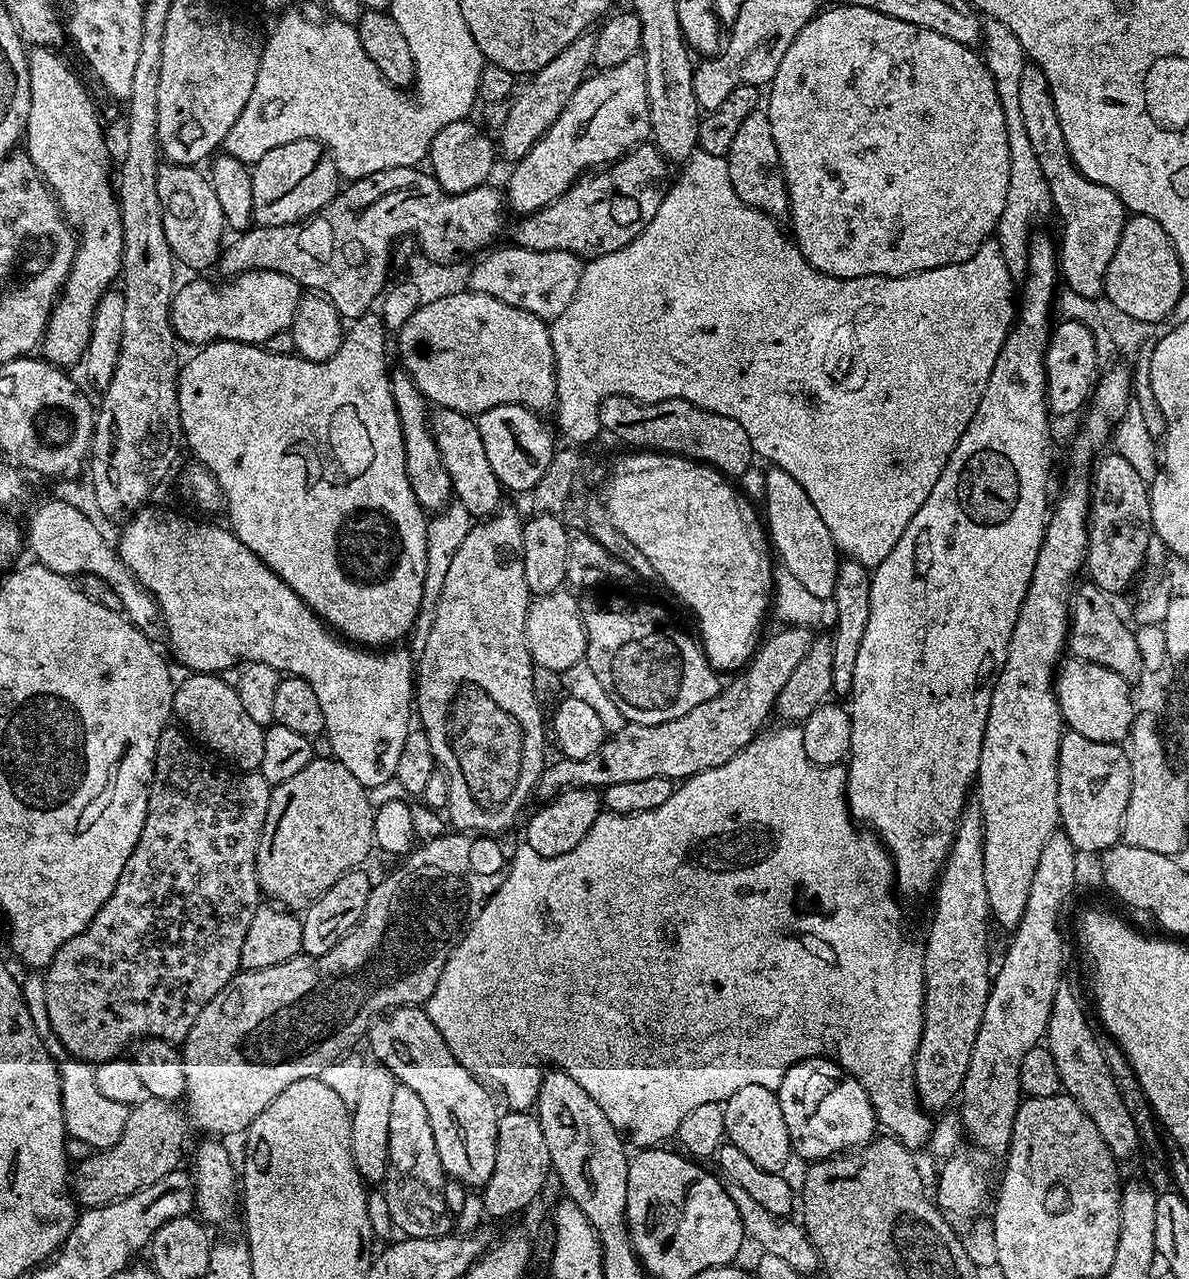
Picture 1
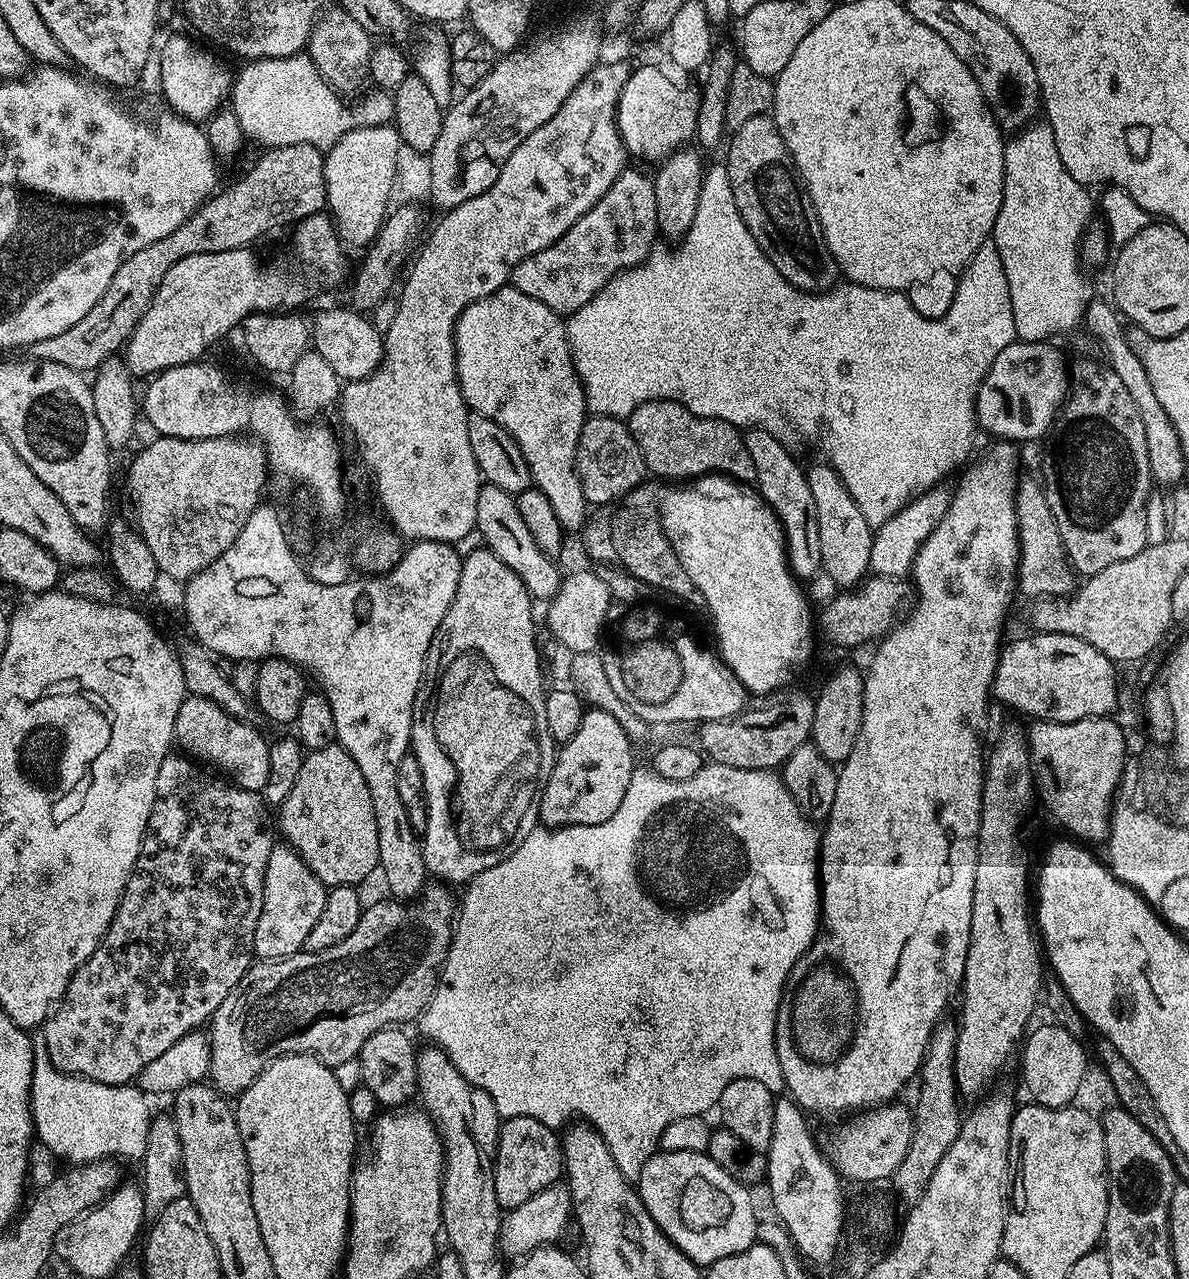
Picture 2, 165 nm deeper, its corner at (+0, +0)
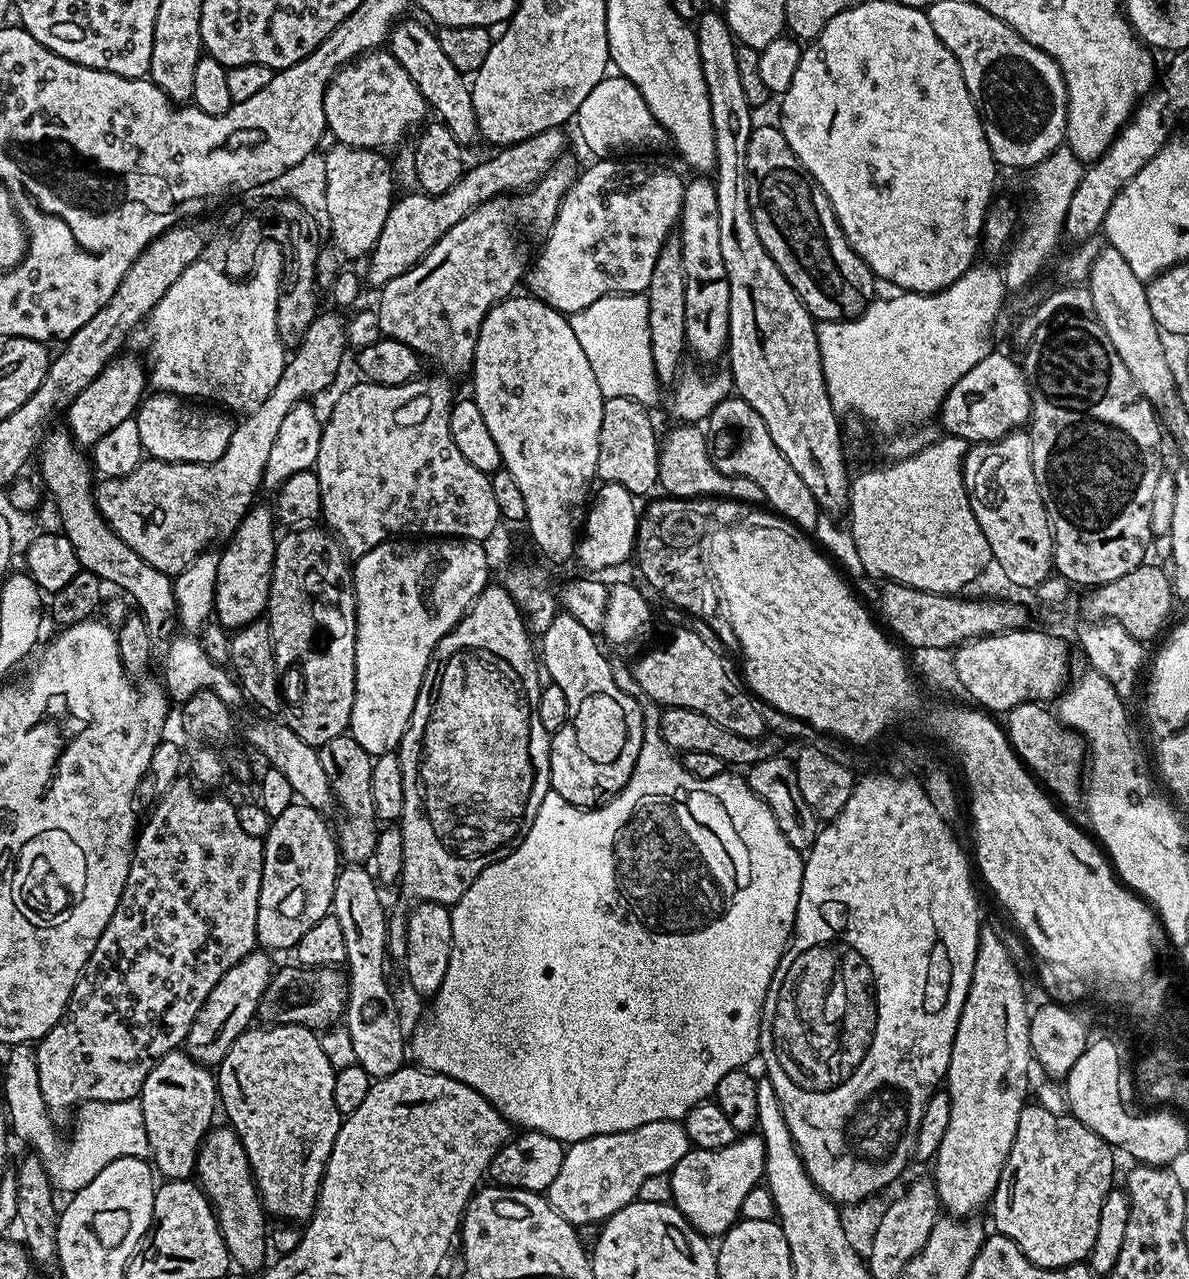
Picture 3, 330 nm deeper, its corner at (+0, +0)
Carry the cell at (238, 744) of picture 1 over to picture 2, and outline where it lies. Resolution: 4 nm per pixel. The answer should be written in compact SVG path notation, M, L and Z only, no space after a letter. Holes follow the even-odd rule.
M197 696L185 697L185 700L178 708L178 716L175 718L175 741L183 747L181 748L193 759L205 765L214 764L221 773L229 776L231 783L242 789L250 790L254 793L263 791L270 774L270 754L269 741L263 739L261 734L252 726L249 721L240 721L226 714L217 703L210 702L206 698Z

